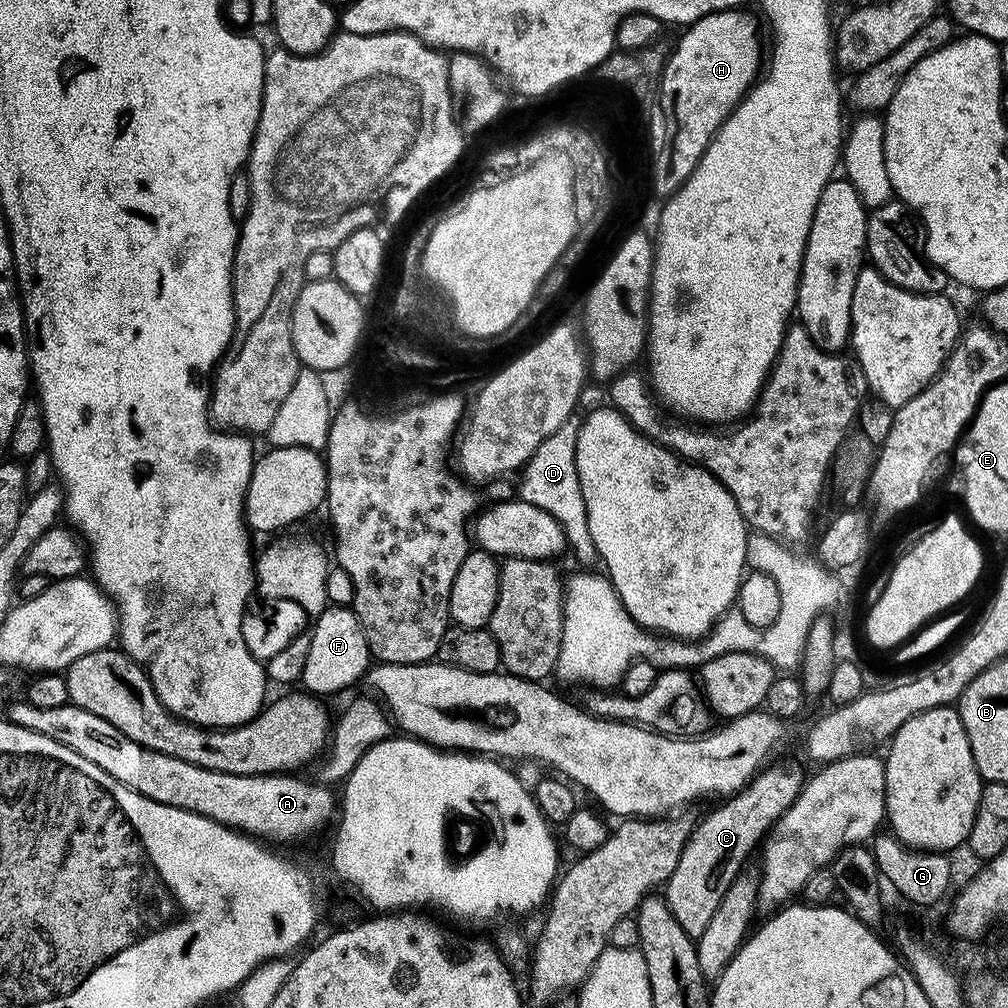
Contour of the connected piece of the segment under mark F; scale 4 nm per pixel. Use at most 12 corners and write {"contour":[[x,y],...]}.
{"contour":[[348,606],[307,637],[302,684],[325,698],[365,679],[368,638]]}

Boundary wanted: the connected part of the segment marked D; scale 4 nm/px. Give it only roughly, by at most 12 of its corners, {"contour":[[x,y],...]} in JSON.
{"contour":[[581,417],[548,435],[519,497],[564,528],[579,567],[599,561],[578,479]]}

